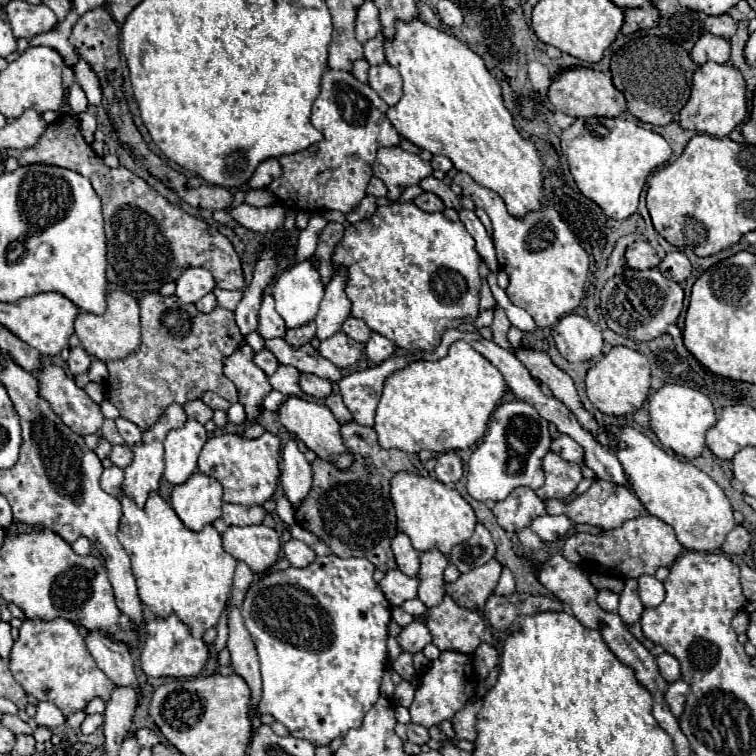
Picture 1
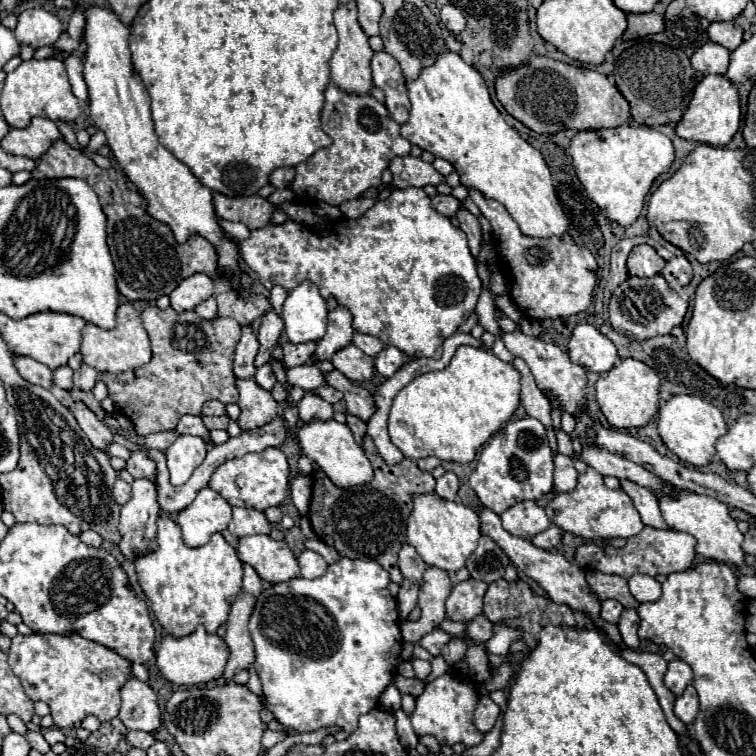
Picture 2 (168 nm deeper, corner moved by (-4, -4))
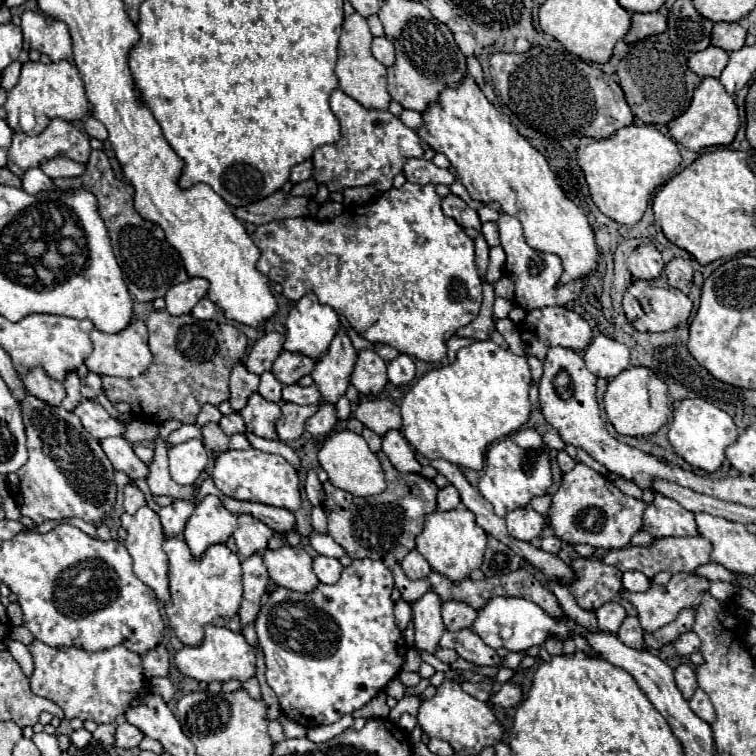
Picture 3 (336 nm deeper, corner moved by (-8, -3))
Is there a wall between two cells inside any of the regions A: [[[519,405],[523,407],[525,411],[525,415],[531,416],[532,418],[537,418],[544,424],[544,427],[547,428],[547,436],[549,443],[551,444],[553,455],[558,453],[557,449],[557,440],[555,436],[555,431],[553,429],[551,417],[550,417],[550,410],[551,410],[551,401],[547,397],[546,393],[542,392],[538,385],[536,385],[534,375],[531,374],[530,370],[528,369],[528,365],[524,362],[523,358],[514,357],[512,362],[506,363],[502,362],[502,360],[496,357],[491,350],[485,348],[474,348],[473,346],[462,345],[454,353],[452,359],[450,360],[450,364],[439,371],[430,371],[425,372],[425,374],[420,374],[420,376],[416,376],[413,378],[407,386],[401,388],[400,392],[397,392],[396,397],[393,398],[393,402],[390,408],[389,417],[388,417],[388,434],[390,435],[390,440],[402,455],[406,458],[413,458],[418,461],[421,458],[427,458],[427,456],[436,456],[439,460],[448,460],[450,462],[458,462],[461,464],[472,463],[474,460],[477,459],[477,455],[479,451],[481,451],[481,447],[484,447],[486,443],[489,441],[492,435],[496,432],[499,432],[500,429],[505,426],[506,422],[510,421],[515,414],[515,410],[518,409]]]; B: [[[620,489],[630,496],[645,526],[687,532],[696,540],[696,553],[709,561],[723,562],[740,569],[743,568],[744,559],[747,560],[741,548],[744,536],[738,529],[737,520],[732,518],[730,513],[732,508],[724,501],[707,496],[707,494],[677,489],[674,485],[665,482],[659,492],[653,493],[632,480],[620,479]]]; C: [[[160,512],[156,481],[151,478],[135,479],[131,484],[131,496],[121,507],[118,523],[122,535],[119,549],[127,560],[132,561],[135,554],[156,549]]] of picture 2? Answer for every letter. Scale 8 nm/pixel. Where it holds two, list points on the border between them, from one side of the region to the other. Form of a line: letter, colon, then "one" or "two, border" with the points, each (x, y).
A: two, border (508, 363), (520, 376), (521, 404)
B: two, border (655, 493), (661, 516), (669, 528)
C: one

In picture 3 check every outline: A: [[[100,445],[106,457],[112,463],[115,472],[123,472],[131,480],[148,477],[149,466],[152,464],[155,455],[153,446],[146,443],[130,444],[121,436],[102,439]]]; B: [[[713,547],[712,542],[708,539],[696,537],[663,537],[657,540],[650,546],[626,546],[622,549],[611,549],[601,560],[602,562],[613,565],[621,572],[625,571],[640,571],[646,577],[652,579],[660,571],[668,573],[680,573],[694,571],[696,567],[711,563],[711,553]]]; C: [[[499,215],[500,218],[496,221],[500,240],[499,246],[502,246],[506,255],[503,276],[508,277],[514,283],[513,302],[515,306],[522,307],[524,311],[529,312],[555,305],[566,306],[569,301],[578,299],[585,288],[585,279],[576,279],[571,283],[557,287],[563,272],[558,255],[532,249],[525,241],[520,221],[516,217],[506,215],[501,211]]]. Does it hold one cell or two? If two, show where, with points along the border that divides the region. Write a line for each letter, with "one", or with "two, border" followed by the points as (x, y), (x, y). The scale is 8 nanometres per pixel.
A: two, border (133, 444), (132, 450), (148, 466)
B: one
C: one

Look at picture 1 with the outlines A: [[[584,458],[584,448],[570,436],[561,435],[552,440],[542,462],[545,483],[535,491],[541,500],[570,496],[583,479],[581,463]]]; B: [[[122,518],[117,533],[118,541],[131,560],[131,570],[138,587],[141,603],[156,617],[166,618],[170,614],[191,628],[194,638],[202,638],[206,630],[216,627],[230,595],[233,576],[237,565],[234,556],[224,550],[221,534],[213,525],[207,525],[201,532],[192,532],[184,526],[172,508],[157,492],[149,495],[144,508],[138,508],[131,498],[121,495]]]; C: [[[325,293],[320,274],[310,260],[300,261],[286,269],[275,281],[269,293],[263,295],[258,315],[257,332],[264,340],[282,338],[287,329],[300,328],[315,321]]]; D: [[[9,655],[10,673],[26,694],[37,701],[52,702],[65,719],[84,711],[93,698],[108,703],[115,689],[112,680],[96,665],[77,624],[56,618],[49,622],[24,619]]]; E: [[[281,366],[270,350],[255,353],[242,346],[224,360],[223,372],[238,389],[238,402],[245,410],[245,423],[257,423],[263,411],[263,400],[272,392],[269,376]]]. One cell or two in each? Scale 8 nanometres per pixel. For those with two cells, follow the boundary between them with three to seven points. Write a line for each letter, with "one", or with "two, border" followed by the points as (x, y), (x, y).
A: two, border (550, 451), (557, 453), (567, 461), (574, 461), (580, 465)
B: one
C: two, border (268, 293), (273, 298), (275, 311), (283, 320), (286, 329)
D: one
E: two, border (255, 353), (252, 361), (268, 377)

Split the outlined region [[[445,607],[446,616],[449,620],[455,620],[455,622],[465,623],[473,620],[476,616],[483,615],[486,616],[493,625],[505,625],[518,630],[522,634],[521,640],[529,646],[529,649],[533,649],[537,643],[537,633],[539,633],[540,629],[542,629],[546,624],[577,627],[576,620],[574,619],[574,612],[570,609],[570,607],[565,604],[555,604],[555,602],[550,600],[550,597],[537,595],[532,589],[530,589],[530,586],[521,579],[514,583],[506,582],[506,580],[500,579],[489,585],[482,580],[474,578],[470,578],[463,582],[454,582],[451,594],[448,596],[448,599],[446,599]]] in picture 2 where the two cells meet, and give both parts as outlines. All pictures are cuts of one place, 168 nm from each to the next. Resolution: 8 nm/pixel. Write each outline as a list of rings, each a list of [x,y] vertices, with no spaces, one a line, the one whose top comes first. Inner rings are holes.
[[[474,578],[454,582],[451,594],[445,602],[446,616],[449,620],[465,623],[483,615],[483,601],[487,590],[486,582]]]
[[[500,579],[497,582],[489,584],[486,595],[484,595],[483,616],[486,616],[486,618],[488,618],[493,625],[505,625],[518,630],[522,634],[521,640],[529,646],[529,649],[533,649],[537,643],[537,633],[539,633],[540,629],[542,629],[546,624],[577,627],[576,620],[574,619],[574,612],[570,609],[570,607],[565,604],[555,604],[555,602],[550,600],[550,597],[537,595],[532,589],[530,589],[530,586],[528,586],[528,584],[521,579],[514,583],[506,582],[506,580]]]

